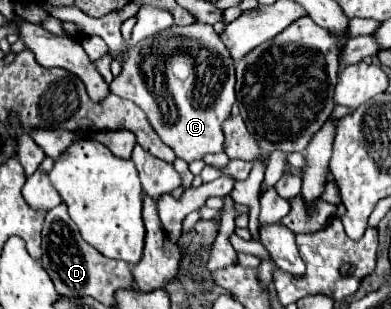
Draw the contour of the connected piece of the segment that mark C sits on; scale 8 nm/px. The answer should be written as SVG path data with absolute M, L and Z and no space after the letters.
M209 24L169 26L153 38L133 46L123 60L123 72L109 90L135 102L161 140L185 162L203 160L207 154L225 152L223 122L235 104L233 60Z

